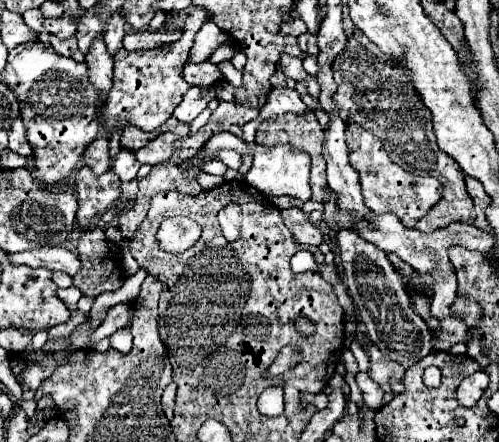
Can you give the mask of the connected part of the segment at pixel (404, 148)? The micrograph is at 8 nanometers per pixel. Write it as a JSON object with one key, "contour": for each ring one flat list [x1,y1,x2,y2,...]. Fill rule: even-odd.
{"contour":[[353,38,347,40,345,50,333,60,333,78,337,82,337,108,341,114,341,120,345,124,357,122,365,130,373,132,381,142,389,158,401,166,403,170,417,174,417,176,433,176,443,184,443,196,441,200,419,220,415,226,421,232,431,232,431,230,441,230,449,226,451,222,465,222,473,224,475,222,475,210,473,210,473,200,467,198,465,190,465,176,459,168,459,164,447,156,445,152,439,150,435,132,431,126,431,114,413,90,413,84,409,80,409,70,405,70,401,64,393,62,391,66,385,62,379,62,373,54,365,52,361,44],[353,94,365,96,369,102,375,106,375,118,365,118,361,112,355,110]]}

